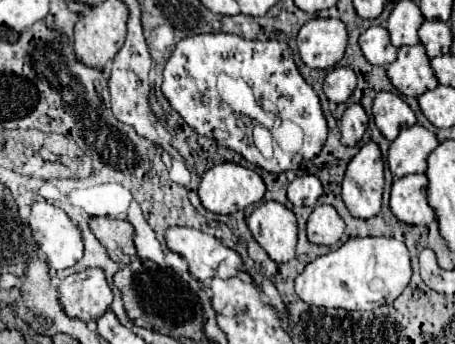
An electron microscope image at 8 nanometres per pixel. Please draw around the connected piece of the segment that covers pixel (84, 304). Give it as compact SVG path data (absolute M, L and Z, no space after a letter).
M98 267L82 269L74 275L68 275L60 283L58 291L66 315L78 317L82 321L98 319L112 305L114 299L106 273Z

